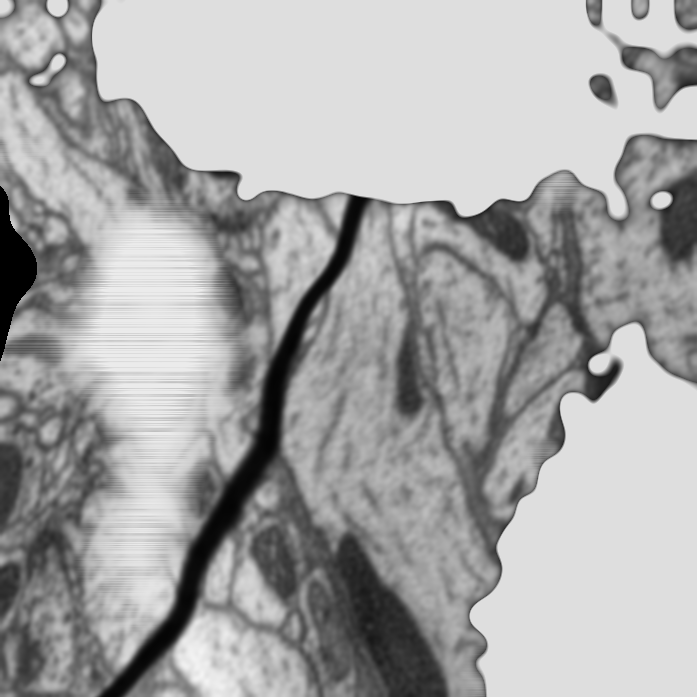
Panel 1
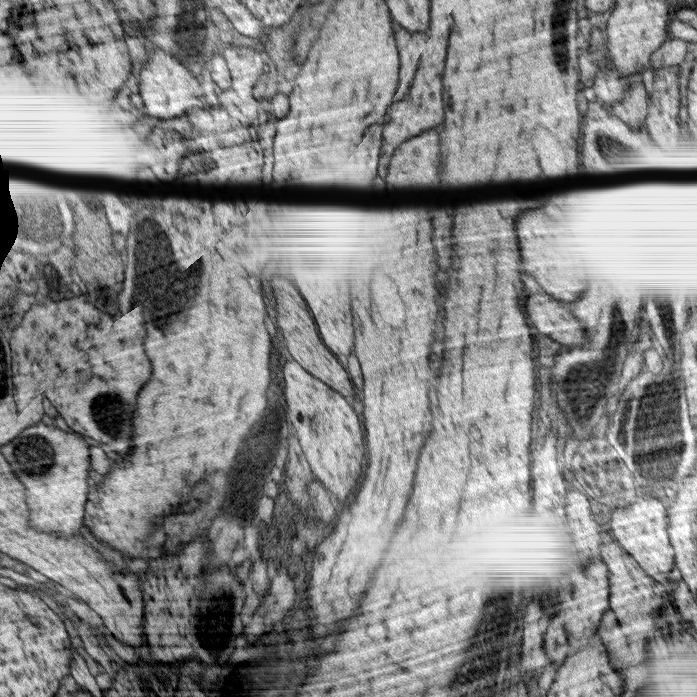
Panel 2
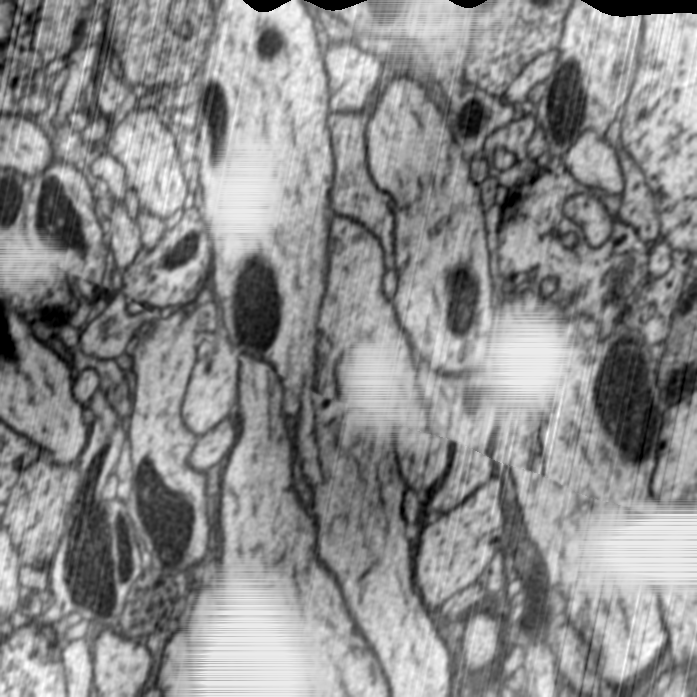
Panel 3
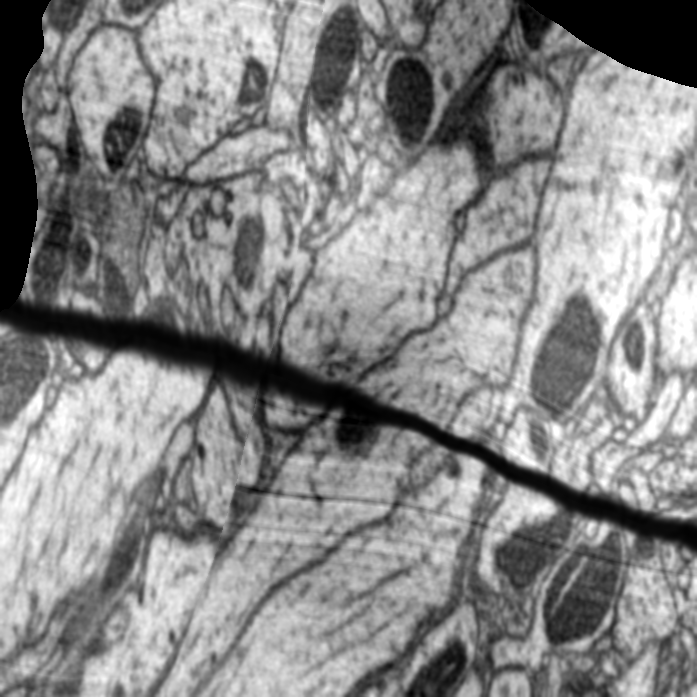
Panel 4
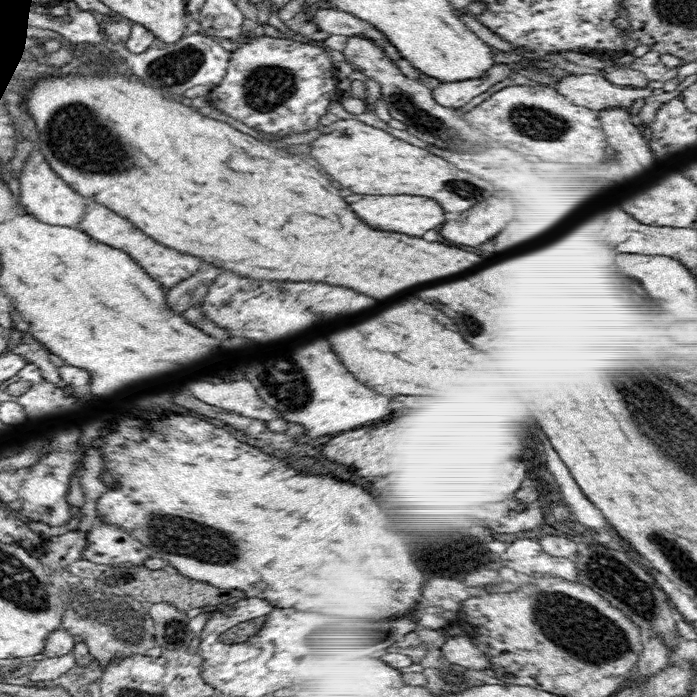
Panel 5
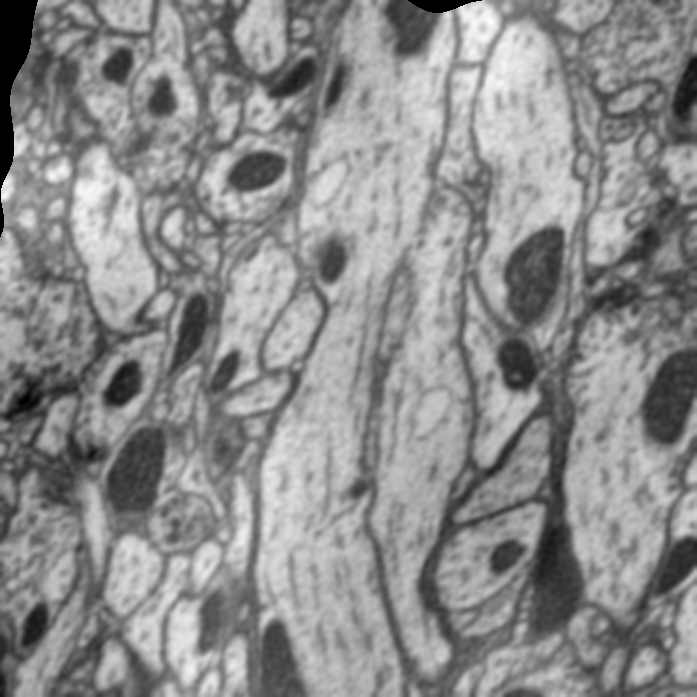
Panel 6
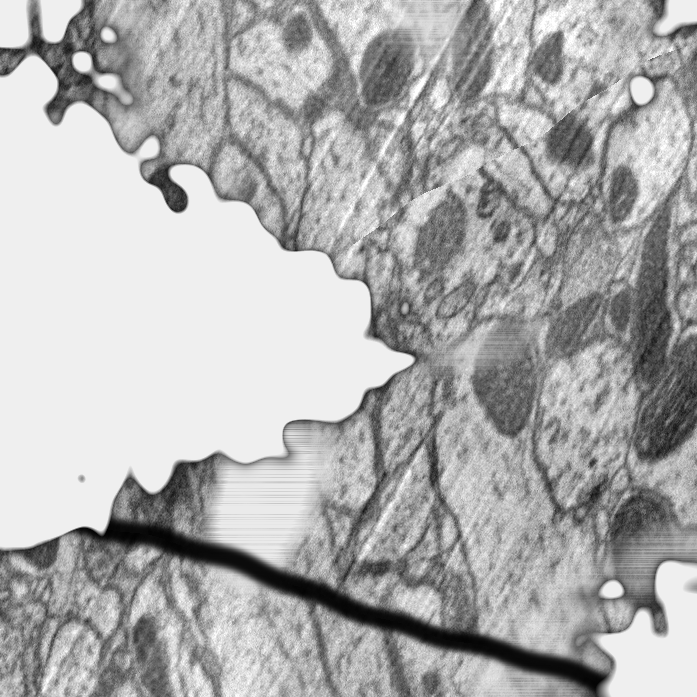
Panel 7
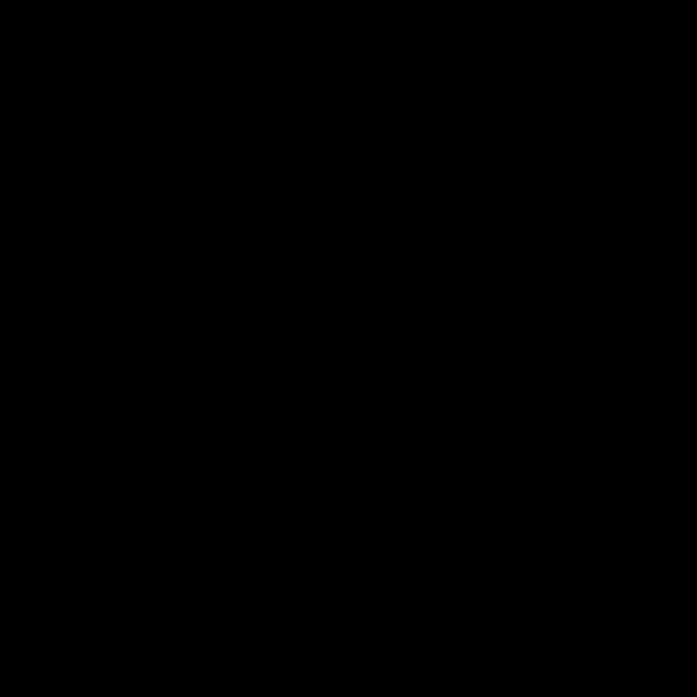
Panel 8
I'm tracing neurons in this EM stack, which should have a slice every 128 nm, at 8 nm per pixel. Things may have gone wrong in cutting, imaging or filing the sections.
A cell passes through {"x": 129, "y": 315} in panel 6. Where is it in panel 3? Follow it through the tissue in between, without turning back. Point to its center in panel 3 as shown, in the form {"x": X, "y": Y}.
{"x": 29, "y": 389}

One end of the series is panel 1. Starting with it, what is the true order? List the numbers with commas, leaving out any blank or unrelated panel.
1, 5, 6, 2, 3, 4, 7

